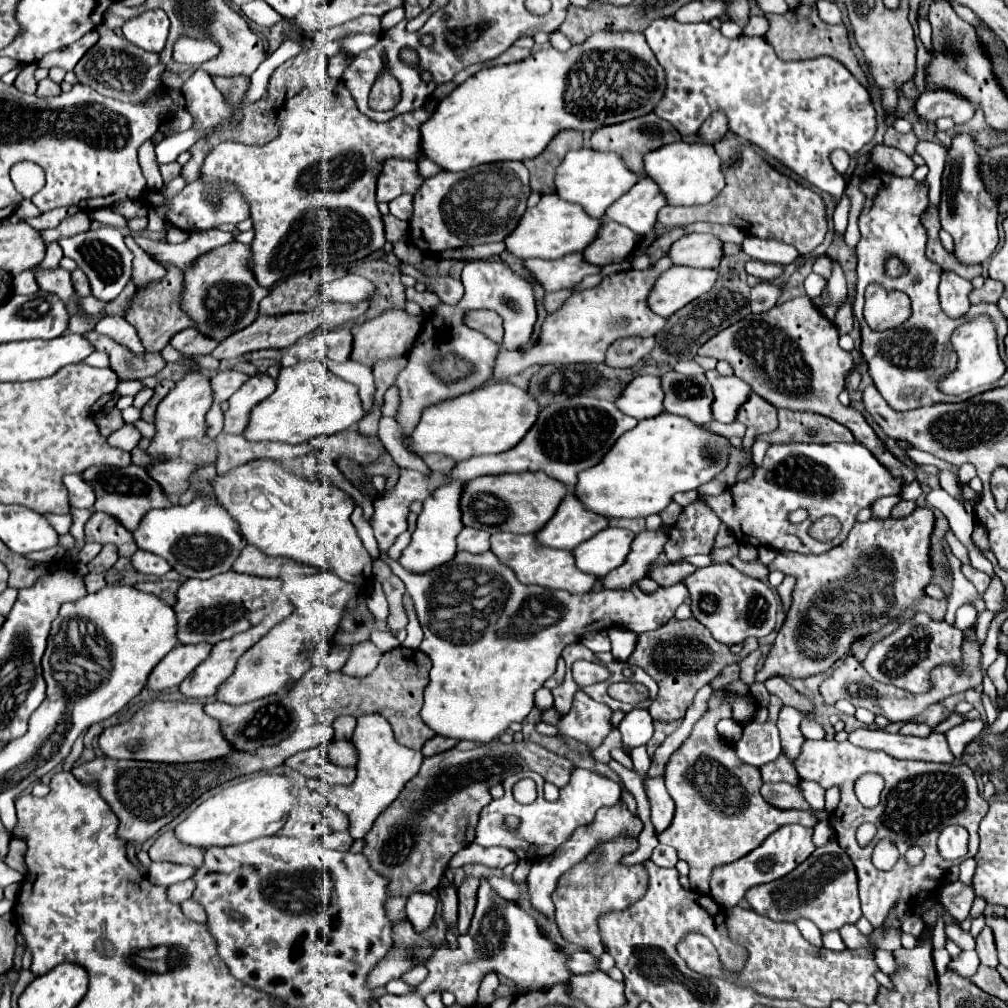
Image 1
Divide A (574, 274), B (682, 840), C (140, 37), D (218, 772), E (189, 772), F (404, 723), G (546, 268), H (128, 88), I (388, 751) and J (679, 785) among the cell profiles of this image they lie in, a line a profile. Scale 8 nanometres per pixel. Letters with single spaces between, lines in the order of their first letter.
A G
B J
C
D E
F
H
I

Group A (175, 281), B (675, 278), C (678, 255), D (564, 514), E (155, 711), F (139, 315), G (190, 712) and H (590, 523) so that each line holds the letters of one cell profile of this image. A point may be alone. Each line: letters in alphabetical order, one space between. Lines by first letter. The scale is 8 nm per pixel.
A F
B
C
D H
E G

